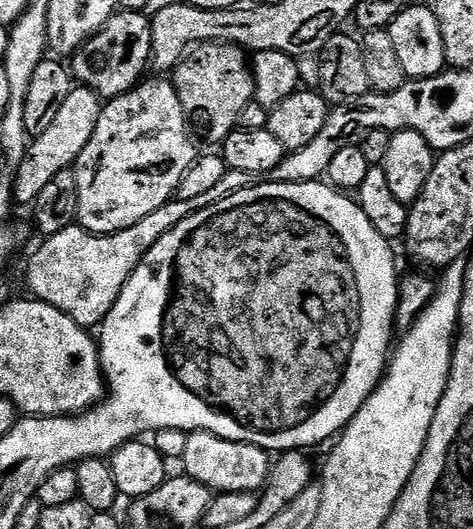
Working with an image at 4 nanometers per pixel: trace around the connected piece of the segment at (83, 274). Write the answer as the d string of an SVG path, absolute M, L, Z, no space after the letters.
M229 170L218 182L218 186L207 194L198 194L198 198L189 200L169 200L166 206L154 210L150 218L142 218L138 226L130 226L130 230L122 230L105 236L95 236L93 232L79 226L66 230L58 230L58 234L47 237L44 245L32 256L28 264L28 288L35 299L46 302L66 313L75 324L89 330L104 323L110 314L114 302L120 296L120 291L132 276L132 271L142 262L142 258L178 222L190 218L190 214L206 210L206 206L214 206L222 202L230 194L243 188L251 188L257 183L258 177L246 174L242 170Z

